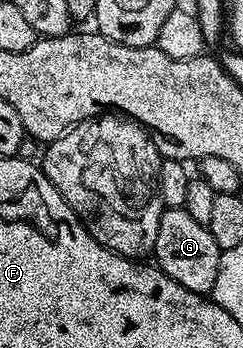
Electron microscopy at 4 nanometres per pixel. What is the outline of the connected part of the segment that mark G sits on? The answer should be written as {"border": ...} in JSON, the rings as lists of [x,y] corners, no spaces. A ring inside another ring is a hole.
{"border":[[[163,209],[160,228],[156,228],[156,244],[152,255],[159,270],[163,270],[176,284],[197,294],[209,295],[216,284],[216,272],[220,268],[222,249],[212,240],[209,226],[196,224],[192,216],[181,210]]]}

